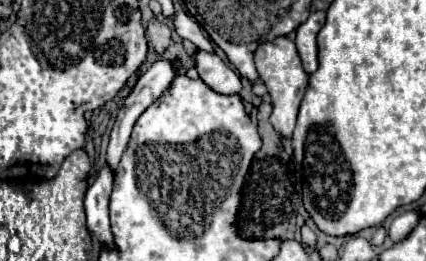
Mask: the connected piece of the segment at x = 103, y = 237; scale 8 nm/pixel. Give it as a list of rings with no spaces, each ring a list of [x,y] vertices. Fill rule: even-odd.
[[[105,163],[97,173],[95,181],[89,185],[85,195],[85,213],[87,213],[87,227],[93,231],[101,243],[111,245],[111,231],[109,231],[109,195],[113,189],[113,171]]]

